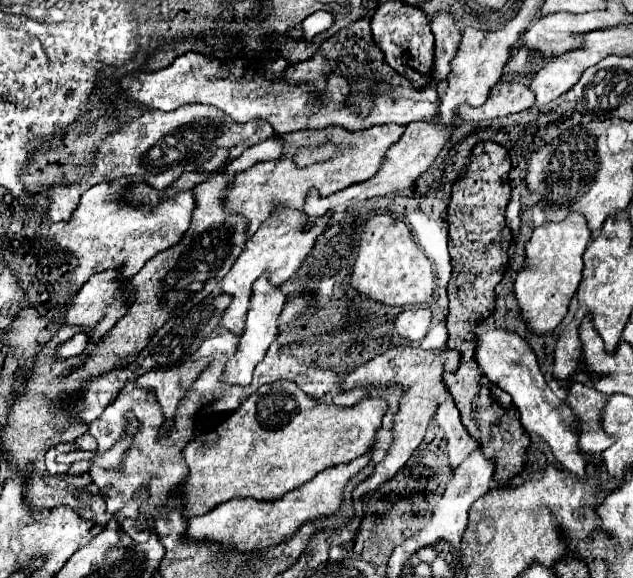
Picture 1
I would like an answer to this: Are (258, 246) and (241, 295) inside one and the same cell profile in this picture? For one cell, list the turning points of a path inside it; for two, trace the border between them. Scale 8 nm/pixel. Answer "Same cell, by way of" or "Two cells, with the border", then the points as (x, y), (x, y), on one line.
Same cell, by way of (251, 271)

